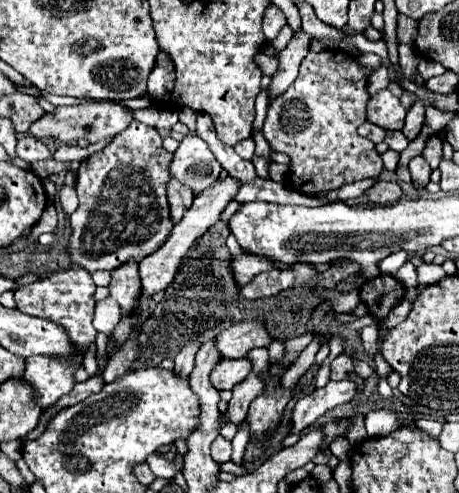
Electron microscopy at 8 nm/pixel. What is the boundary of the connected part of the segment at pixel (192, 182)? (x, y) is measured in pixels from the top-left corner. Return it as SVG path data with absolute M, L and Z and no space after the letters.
M186 135L170 163L170 175L188 185L194 193L210 187L220 171L222 165L198 135Z

